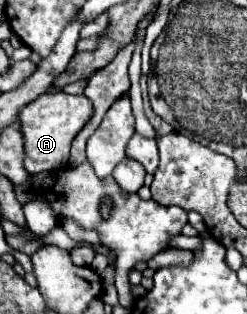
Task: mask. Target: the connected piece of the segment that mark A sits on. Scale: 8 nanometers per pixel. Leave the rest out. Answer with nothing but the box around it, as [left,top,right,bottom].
[17,92,91,174]

